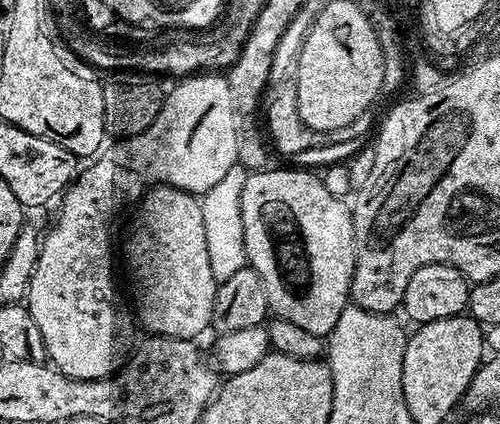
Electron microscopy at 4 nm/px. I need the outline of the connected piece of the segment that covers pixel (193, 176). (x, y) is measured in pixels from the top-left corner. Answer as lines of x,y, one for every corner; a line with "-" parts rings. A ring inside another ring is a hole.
199,72
176,84
173,90
167,91
162,112
158,112
154,124
150,124
146,132
133,138
113,141
113,146
109,145
95,159
97,162
93,166
85,170
83,167
77,173
72,185
59,199
60,211
56,214
56,223
49,228
48,235
43,235
40,255
28,281
26,305
30,316
34,316
34,324
38,324
38,332
42,332
51,365
68,378
106,378
120,369
129,353
128,341
132,338
134,318
129,307
127,310
120,303
116,278
112,275
111,226
112,221
119,216
120,209
131,202
132,205
139,203
145,190
161,184
202,196
214,188
214,184
218,184
218,180
222,180
222,176
226,176
232,166
237,165
238,115
227,77
220,72

